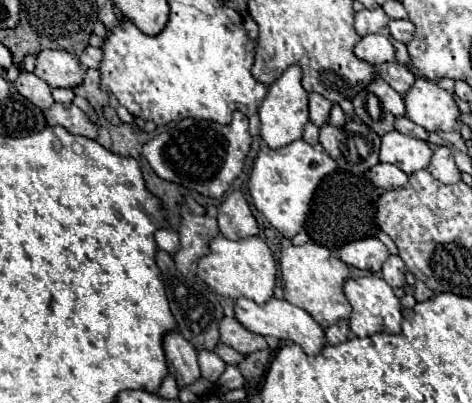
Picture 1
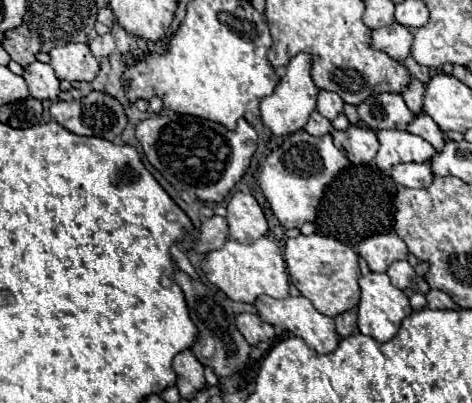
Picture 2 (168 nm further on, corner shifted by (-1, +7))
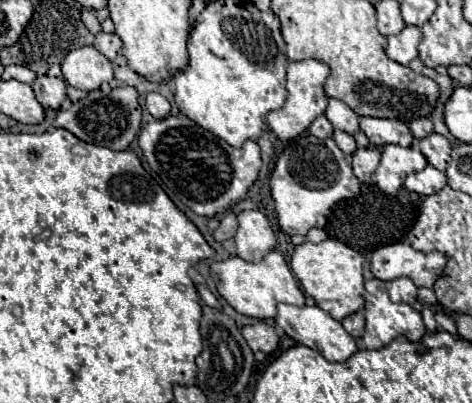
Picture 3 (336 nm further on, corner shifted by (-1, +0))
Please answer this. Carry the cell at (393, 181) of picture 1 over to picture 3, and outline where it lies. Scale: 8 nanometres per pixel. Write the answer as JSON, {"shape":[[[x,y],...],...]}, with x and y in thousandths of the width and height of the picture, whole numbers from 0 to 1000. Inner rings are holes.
{"shape":[[[905,409],[896,424],[883,424],[858,444],[858,464],[888,484],[917,484],[947,459],[947,434],[917,409]]]}

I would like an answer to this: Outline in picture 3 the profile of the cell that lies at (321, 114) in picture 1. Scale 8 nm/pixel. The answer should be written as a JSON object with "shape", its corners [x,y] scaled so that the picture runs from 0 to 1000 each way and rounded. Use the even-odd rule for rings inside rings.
{"shape":[[[697,246],[697,266],[689,275],[689,290],[697,295],[697,305],[710,315],[710,320],[722,320],[739,335],[752,335],[765,325],[761,315],[761,285],[727,251],[718,246]]]}

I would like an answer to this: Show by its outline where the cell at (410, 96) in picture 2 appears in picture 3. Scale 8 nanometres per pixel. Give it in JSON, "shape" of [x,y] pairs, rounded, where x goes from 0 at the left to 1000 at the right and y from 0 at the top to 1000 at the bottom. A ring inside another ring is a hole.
{"shape":[[[875,295],[867,320],[879,345],[900,345],[917,330],[917,305],[913,305],[913,295]]]}

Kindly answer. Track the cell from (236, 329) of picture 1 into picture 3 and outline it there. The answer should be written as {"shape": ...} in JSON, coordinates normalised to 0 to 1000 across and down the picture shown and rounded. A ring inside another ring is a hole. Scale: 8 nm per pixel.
{"shape":[[[549,797],[540,806],[523,806],[511,816],[519,846],[528,851],[528,861],[536,871],[557,871],[557,876],[574,876],[587,866],[591,856],[591,831],[583,821],[578,806],[561,801],[561,797]]]}

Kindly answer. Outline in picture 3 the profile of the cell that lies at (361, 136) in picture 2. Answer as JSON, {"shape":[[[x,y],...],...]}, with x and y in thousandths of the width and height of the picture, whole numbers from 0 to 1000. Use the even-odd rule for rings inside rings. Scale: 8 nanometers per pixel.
{"shape":[[[794,365],[752,375],[752,385],[748,385],[748,424],[752,424],[752,434],[756,434],[756,444],[765,454],[786,454],[790,449],[803,395],[807,395],[807,380]]]}

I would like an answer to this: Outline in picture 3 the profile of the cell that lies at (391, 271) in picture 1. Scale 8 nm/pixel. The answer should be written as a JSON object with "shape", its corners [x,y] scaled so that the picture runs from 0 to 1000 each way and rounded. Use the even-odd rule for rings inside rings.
{"shape":[[[850,687],[824,702],[824,737],[833,752],[862,752],[875,757],[883,747],[883,712],[871,692]]]}

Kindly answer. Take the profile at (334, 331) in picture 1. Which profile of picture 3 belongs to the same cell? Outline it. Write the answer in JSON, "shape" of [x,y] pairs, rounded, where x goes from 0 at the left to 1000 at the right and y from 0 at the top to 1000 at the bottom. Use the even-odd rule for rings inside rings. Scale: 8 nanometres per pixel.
{"shape":[[[756,772],[756,777],[739,782],[739,787],[731,787],[722,801],[727,801],[731,821],[735,821],[739,831],[756,836],[756,841],[761,841],[761,836],[769,831],[769,821],[773,821],[773,787],[769,787],[769,772]]]}

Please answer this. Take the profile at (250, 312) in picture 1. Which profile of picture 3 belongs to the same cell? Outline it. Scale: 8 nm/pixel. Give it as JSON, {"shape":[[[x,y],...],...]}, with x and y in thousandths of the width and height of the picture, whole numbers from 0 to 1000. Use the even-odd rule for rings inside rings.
{"shape":[[[591,752],[583,801],[591,811],[600,811],[600,821],[612,836],[621,836],[629,851],[676,871],[693,896],[731,896],[761,866],[756,846],[727,816],[727,806],[714,792],[706,792],[693,772],[676,767],[676,762],[650,762],[650,757],[646,762],[625,762],[625,757]]]}

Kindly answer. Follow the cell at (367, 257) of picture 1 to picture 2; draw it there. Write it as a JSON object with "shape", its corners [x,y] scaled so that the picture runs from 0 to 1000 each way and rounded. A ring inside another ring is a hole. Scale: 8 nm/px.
{"shape":[[[794,581],[752,610],[790,675],[816,675],[833,645],[862,640],[862,610],[841,581]]]}

